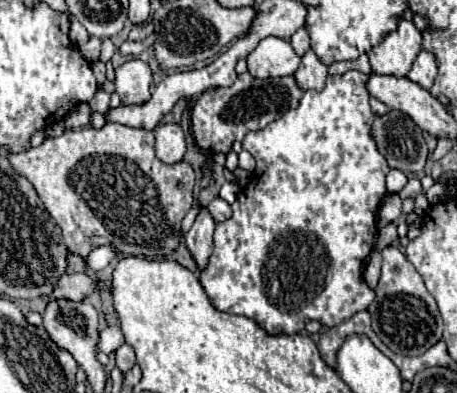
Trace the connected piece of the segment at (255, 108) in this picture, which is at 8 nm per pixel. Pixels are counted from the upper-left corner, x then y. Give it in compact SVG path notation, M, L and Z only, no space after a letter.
M249 73L237 77L231 87L217 87L205 91L191 109L191 127L195 143L203 151L229 153L233 141L243 141L247 131L263 129L277 117L295 109L303 97L303 89L297 85L293 75L275 79L253 79Z

